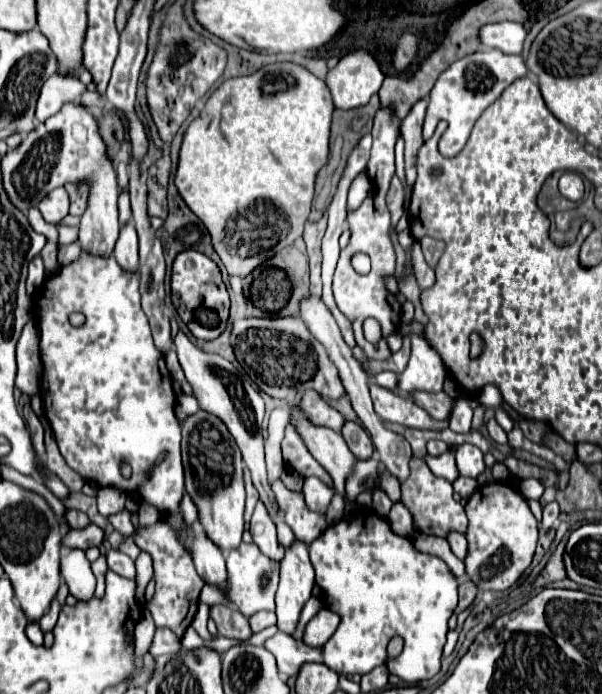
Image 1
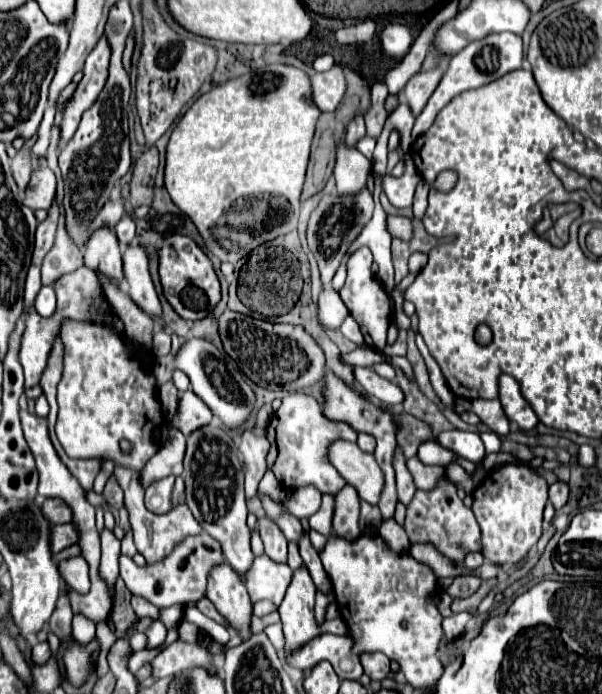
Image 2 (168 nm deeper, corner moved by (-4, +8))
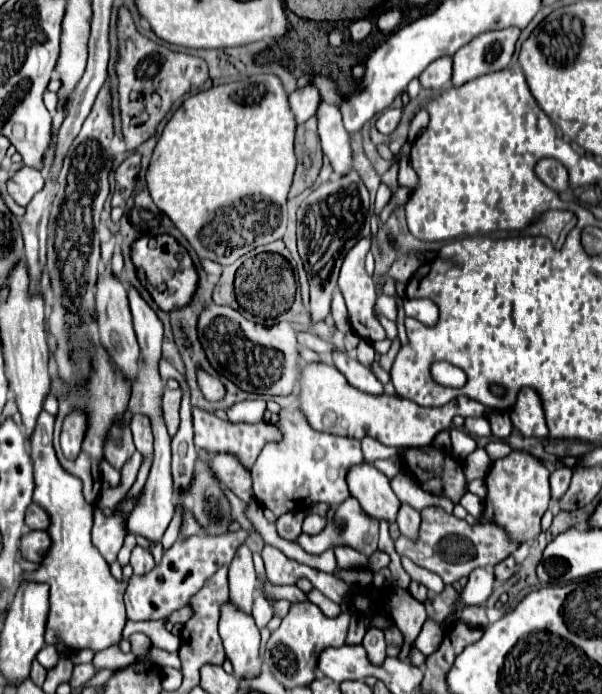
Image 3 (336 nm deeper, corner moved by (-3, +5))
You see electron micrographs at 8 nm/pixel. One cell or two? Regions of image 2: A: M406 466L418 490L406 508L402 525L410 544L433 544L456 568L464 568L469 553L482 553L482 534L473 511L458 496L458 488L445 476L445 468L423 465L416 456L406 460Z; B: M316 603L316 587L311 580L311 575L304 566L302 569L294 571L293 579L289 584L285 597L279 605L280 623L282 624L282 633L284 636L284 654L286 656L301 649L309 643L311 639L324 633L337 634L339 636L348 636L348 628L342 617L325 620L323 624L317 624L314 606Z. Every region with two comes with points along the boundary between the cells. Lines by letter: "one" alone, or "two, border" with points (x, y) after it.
A: two, border (444, 476), (435, 487), (431, 489), (420, 488), (418, 490)
B: one

